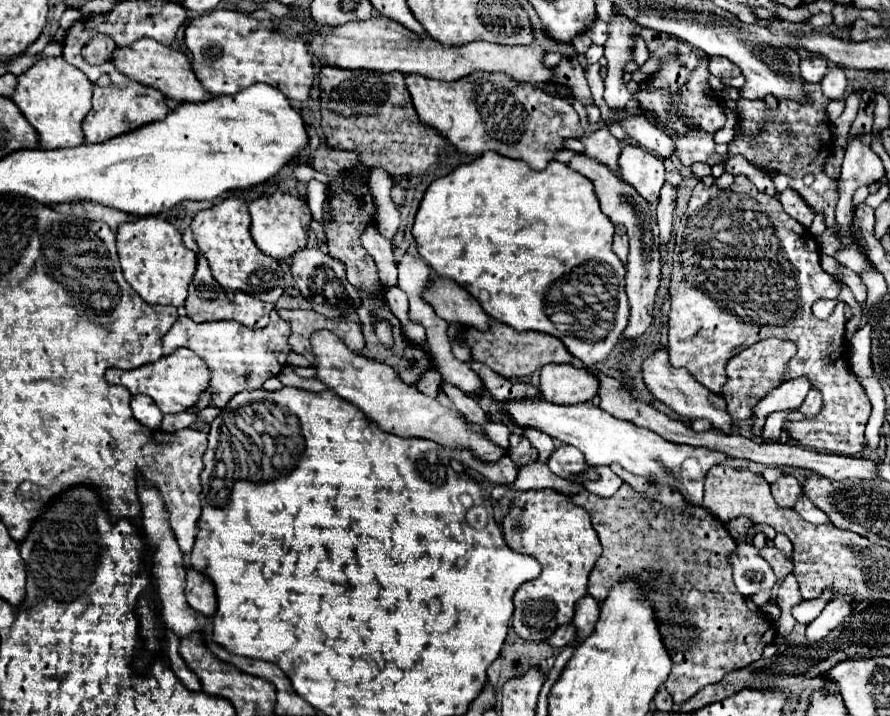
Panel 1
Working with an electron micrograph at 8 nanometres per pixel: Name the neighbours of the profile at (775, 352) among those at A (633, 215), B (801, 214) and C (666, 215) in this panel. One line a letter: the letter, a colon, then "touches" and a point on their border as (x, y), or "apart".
A: apart
B: apart
C: apart

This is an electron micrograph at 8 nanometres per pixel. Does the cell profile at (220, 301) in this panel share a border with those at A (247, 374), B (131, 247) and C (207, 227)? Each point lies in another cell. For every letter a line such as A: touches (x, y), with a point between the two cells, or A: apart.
A: touches (233, 320)
B: touches (187, 287)
C: touches (211, 271)

